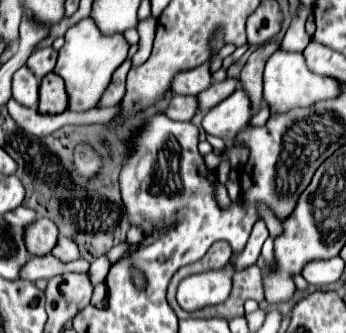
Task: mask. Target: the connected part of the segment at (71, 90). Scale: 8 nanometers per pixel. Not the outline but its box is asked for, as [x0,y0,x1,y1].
[54,19,130,111]

